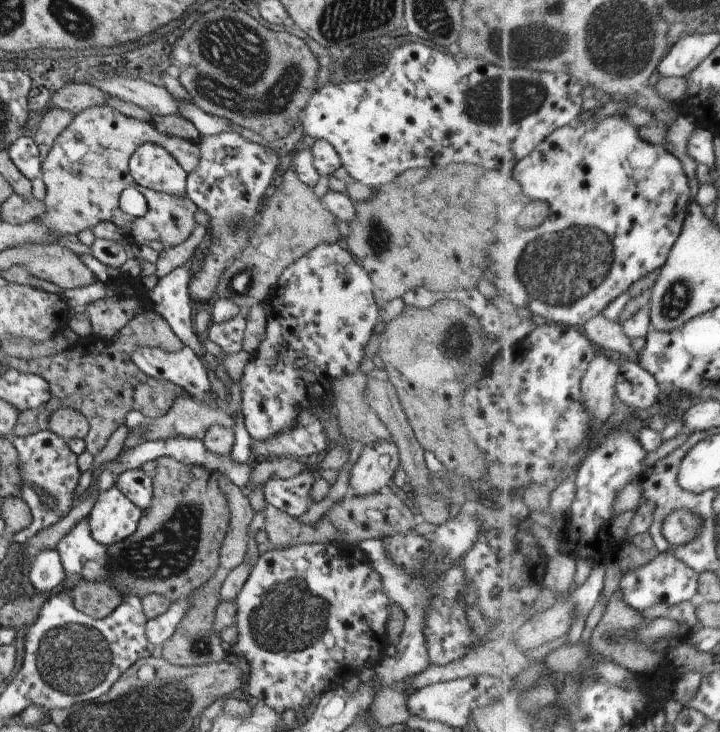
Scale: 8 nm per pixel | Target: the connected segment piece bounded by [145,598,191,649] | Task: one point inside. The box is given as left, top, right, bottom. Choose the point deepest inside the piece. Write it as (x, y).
(158, 630)

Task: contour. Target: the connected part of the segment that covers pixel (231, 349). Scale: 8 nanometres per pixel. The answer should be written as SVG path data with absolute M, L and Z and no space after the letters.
M242 313L223 323L211 322L208 326L208 340L220 346L224 352L234 354L243 349L245 322Z

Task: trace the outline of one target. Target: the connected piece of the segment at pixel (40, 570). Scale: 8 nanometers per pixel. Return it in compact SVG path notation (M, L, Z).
M57 549L42 551L28 567L31 586L40 592L58 590L65 582L65 570Z

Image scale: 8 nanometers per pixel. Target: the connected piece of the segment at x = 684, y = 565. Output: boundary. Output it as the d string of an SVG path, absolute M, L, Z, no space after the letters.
M672 551L661 553L654 562L639 567L629 574L619 571L618 588L636 610L645 611L660 603L677 605L684 601L700 600L701 574L686 561L680 560Z

